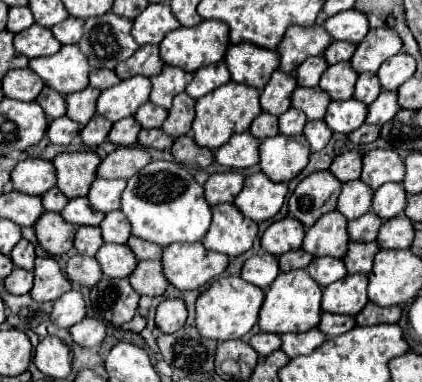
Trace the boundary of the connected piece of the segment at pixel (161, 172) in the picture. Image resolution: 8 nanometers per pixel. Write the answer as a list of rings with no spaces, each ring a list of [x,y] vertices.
[[[150,162],[132,178],[120,198],[120,210],[132,226],[132,236],[168,246],[174,242],[200,242],[206,234],[212,212],[204,200],[202,186],[178,162]]]

